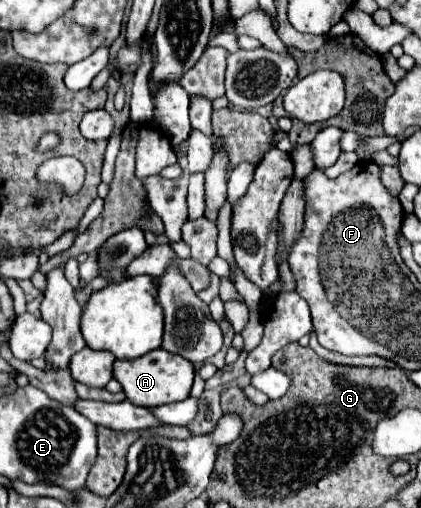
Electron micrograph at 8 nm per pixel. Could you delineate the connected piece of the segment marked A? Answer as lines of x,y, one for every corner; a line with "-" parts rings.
154,349
134,361
116,361
114,379
122,385
126,397
134,401
134,405
160,407
166,403
182,401
190,395
190,387
194,379
194,365
180,355
172,355
164,349

